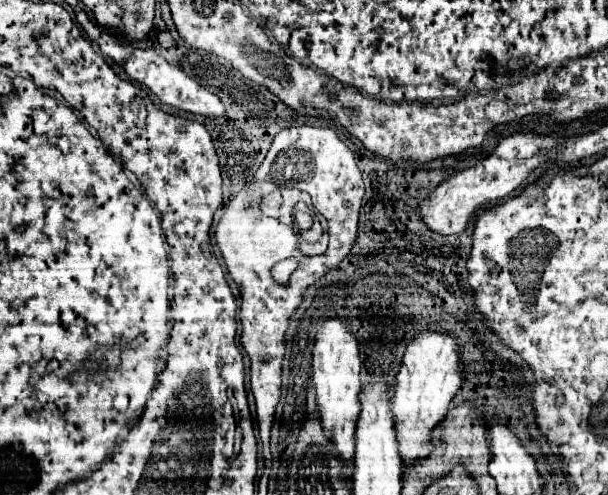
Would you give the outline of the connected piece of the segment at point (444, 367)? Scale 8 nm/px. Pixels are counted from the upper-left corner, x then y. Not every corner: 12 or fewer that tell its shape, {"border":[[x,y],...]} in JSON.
{"border":[[417,333],[393,397],[403,467],[431,457],[431,431],[461,383],[455,339]]}

